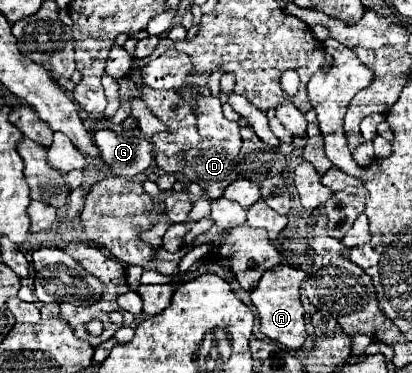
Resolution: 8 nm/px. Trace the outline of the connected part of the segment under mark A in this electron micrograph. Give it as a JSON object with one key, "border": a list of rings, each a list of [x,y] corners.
{"border":[[[275,265],[273,269],[267,269],[259,285],[251,291],[251,301],[257,307],[259,321],[261,321],[261,333],[289,349],[299,349],[307,337],[305,323],[303,323],[303,307],[299,301],[299,289],[305,277],[307,273],[297,267]]]}

